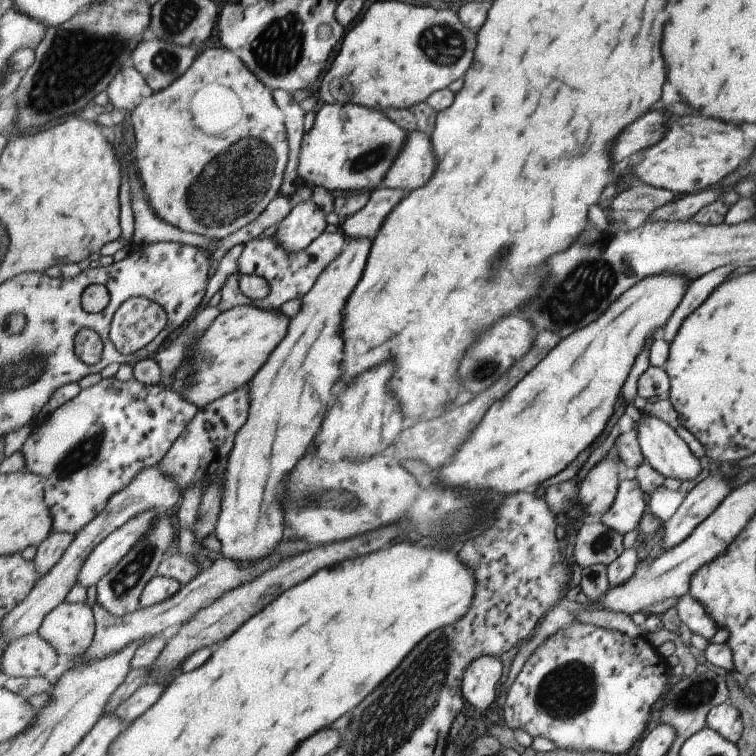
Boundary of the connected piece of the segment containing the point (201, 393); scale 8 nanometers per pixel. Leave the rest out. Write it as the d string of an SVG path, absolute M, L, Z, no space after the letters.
M239 305L223 311L205 330L198 347L190 356L196 373L190 378L192 385L183 398L202 409L207 408L209 403L214 403L217 399L249 385L255 374L269 360L271 352L287 336L289 324L291 318L279 309Z

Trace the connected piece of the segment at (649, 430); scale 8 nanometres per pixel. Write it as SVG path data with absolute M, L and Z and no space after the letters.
M644 417L639 424L635 424L639 431L640 445L644 457L649 464L664 477L678 478L679 480L697 480L703 472L701 459L693 454L689 444L675 432L667 421L657 417Z

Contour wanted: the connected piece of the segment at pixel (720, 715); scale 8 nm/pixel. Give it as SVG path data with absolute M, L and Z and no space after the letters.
M730 702L712 708L708 714L707 724L733 744L741 740L743 736L743 720Z

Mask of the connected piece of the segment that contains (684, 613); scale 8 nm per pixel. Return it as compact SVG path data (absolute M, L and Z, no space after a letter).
M691 593L686 594L676 608L680 620L693 634L707 637L711 641L720 631L719 623L709 614L708 608Z

